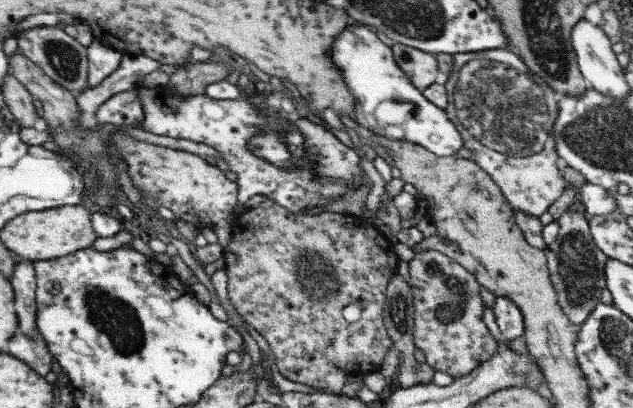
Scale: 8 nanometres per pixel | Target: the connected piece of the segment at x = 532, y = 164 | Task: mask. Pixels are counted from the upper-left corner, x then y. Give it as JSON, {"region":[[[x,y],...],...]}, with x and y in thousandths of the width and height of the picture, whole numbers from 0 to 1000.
{"region":[[[774,118],[755,127],[716,135],[717,157],[703,203],[708,260],[701,265],[727,331],[733,358],[747,375],[746,390],[788,456],[807,510],[840,532],[853,532],[885,485],[897,453],[880,407],[885,387],[872,311],[882,287],[880,228],[850,184],[840,184],[828,147],[807,123]]]}

